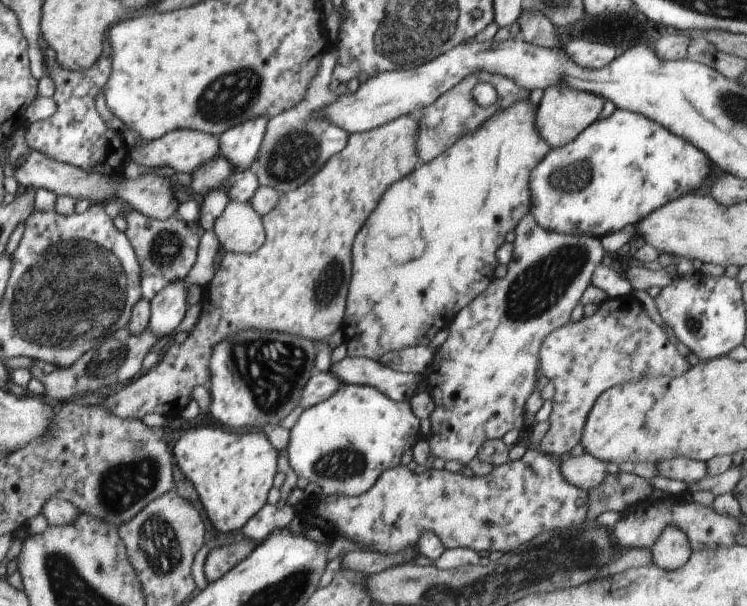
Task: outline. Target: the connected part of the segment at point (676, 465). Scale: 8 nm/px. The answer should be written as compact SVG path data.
M674 457L658 461L656 470L658 470L660 476L681 480L686 484L694 484L708 476L707 464L704 461L684 457Z

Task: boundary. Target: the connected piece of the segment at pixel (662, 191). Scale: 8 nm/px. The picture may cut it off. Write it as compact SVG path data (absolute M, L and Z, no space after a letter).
M616 109L608 118L600 118L593 122L586 130L583 130L572 142L561 147L551 148L550 152L541 160L536 168L533 168L529 180L531 190L531 210L530 214L538 221L538 224L545 229L564 234L588 235L589 237L602 238L604 235L618 232L628 224L636 224L653 210L664 206L667 202L676 200L688 192L694 192L696 188L702 186L706 180L706 154L692 146L690 142L670 134L664 130L656 121L646 118L643 114L624 109Z

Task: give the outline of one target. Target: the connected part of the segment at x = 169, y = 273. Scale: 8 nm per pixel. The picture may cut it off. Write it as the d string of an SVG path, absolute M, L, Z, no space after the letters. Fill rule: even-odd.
M124 209L119 217L126 229L126 236L137 254L141 268L141 296L151 301L154 295L171 282L183 280L197 261L200 237L197 225L188 224L172 215L159 221L144 216L134 209Z

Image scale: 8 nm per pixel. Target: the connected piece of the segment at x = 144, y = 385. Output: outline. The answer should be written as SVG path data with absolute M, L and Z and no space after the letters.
M402 115L382 126L361 133L350 133L346 146L334 154L308 182L298 186L284 196L279 196L274 208L261 217L265 228L264 244L252 254L221 252L216 263L214 276L202 292L200 304L202 314L196 328L183 344L171 342L161 353L157 365L150 372L131 380L116 394L87 394L78 399L90 407L105 407L110 414L121 419L142 420L145 414L158 413L171 421L180 415L192 399L191 392L196 385L209 386L209 358L213 346L229 337L236 330L280 330L290 332L311 341L330 338L340 328L345 317L348 284L352 274L352 242L370 212L376 208L384 190L410 174L419 164L417 140L419 120L416 115Z

